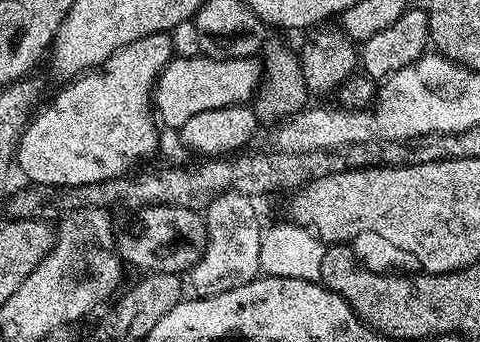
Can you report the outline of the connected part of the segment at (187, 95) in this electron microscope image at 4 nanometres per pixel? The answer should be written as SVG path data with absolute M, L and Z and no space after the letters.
M215 55L178 56L164 70L159 80L155 107L162 124L175 131L201 111L213 111L230 105L242 105L256 96L261 85L261 65L255 59L220 59Z

